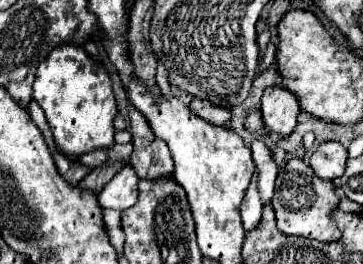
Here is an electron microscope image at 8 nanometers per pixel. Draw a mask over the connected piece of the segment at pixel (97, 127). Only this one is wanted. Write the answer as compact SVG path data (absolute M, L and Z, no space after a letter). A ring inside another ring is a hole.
M57 45L37 67L33 83L33 99L45 111L55 143L67 159L77 161L79 155L93 149L107 149L113 141L113 119L117 101L107 69L97 63L79 45Z

